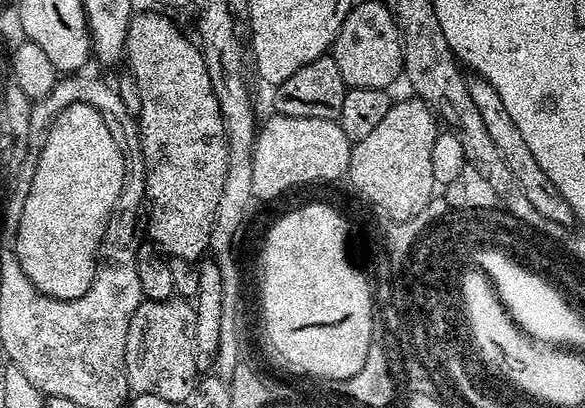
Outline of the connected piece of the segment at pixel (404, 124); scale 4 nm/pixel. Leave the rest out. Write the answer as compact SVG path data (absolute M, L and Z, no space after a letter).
M419 98L394 102L383 121L372 133L352 144L347 179L361 195L369 195L395 216L409 216L423 205L434 202L435 184L431 173L431 149L439 133L439 119L434 108Z

